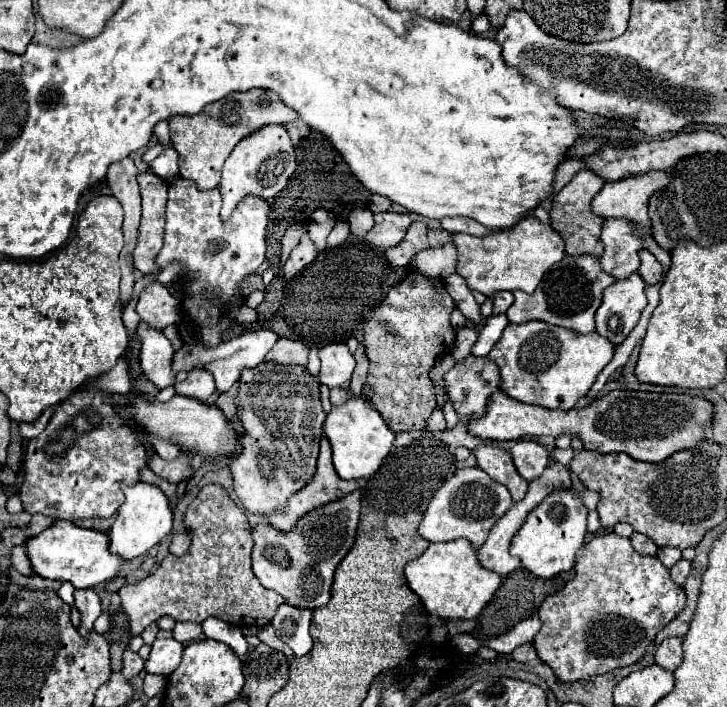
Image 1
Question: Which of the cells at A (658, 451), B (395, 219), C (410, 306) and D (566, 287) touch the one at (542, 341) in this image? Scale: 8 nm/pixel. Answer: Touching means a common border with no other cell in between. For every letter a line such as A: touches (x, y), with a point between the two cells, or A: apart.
A: touches (533, 403)
B: apart
C: apart
D: touches (554, 325)

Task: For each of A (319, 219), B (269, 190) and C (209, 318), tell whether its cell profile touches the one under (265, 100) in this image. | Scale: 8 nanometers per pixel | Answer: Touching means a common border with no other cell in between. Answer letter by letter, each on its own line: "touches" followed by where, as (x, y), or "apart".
A: apart
B: touches (238, 142)
C: touches (196, 184)

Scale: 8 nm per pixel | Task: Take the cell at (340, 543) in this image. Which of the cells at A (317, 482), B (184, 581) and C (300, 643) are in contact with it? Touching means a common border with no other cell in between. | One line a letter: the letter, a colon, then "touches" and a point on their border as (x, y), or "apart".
A: touches (309, 511)
B: touches (256, 575)
C: touches (297, 607)

